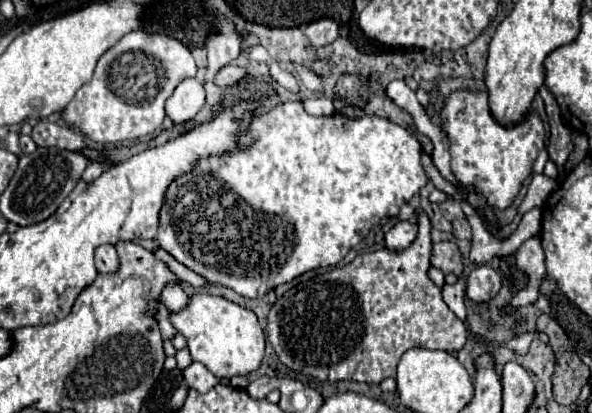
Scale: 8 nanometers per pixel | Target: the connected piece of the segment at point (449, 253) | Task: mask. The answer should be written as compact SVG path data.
M452 241L434 243L434 247L432 247L432 265L442 269L444 273L460 275L462 273L462 257L460 257L460 251L458 251L456 243L452 243Z

